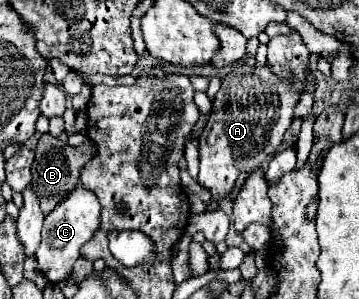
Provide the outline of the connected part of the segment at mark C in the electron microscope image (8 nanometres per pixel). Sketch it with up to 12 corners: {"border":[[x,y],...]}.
{"border":[[76,186],[44,218],[38,268],[66,280],[100,228],[100,202]]}

